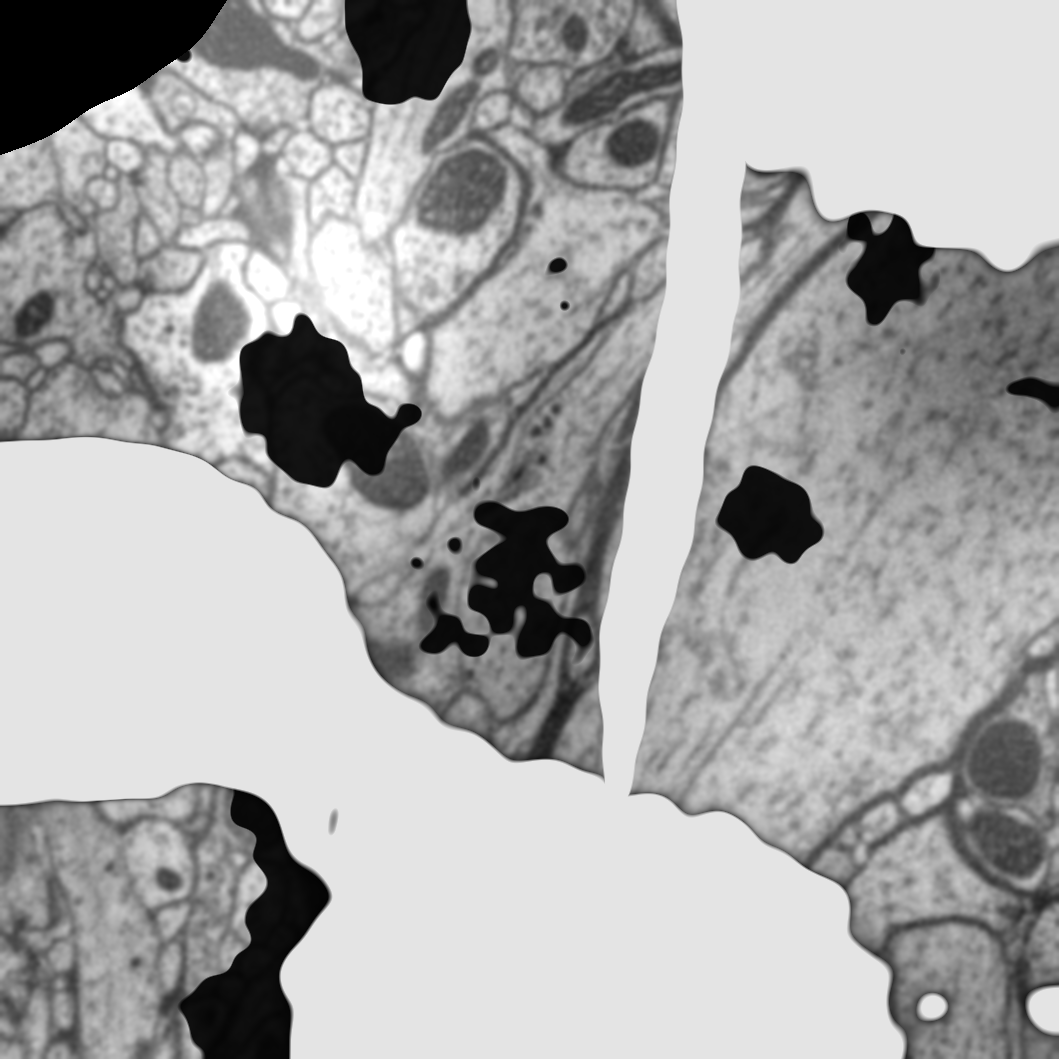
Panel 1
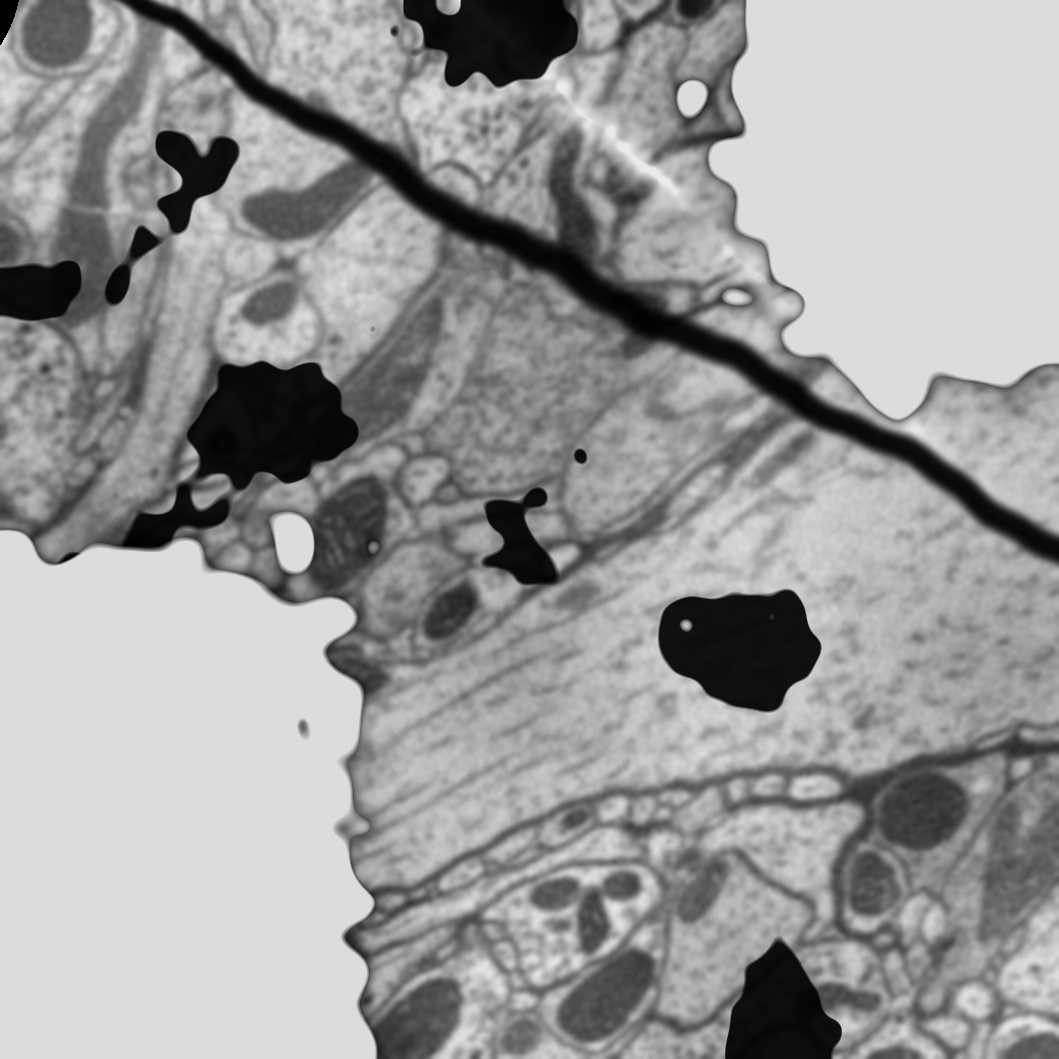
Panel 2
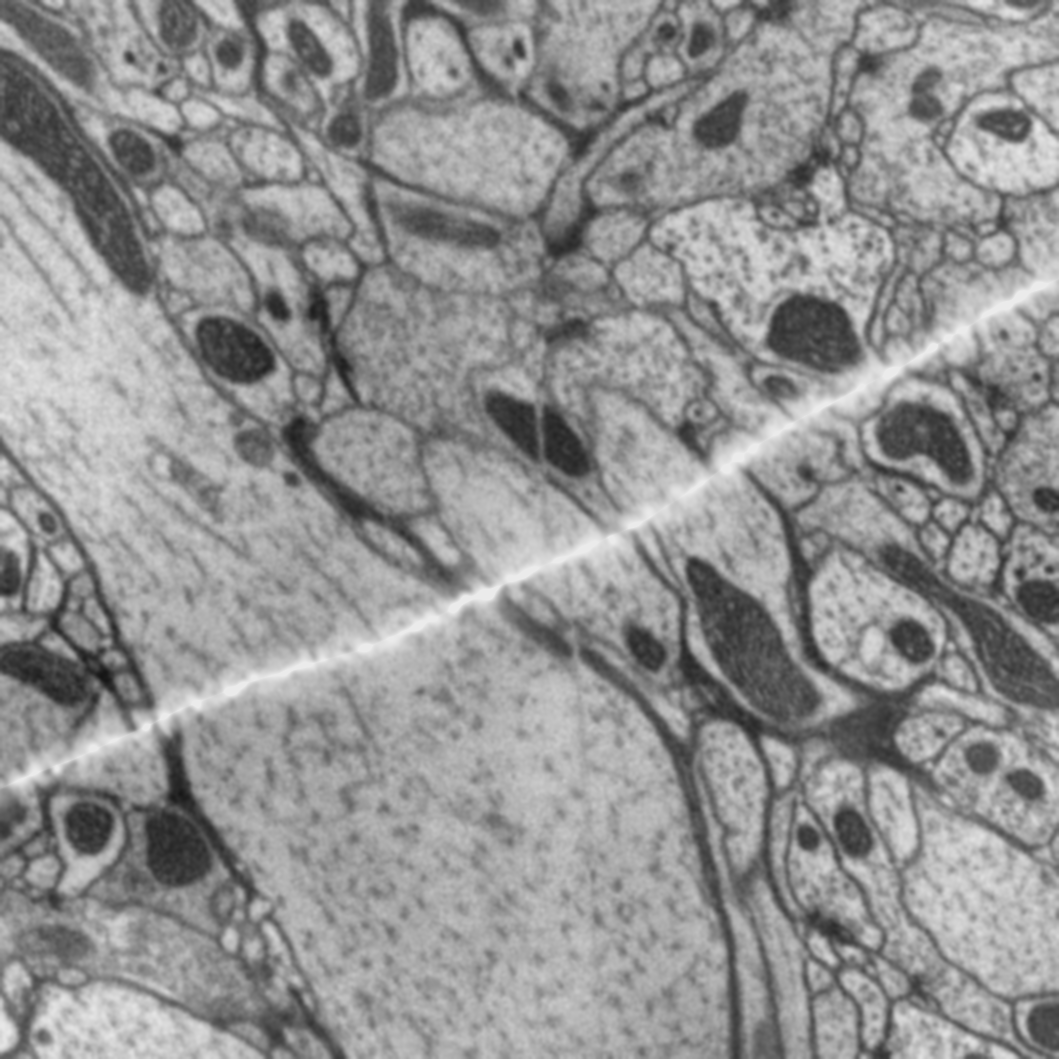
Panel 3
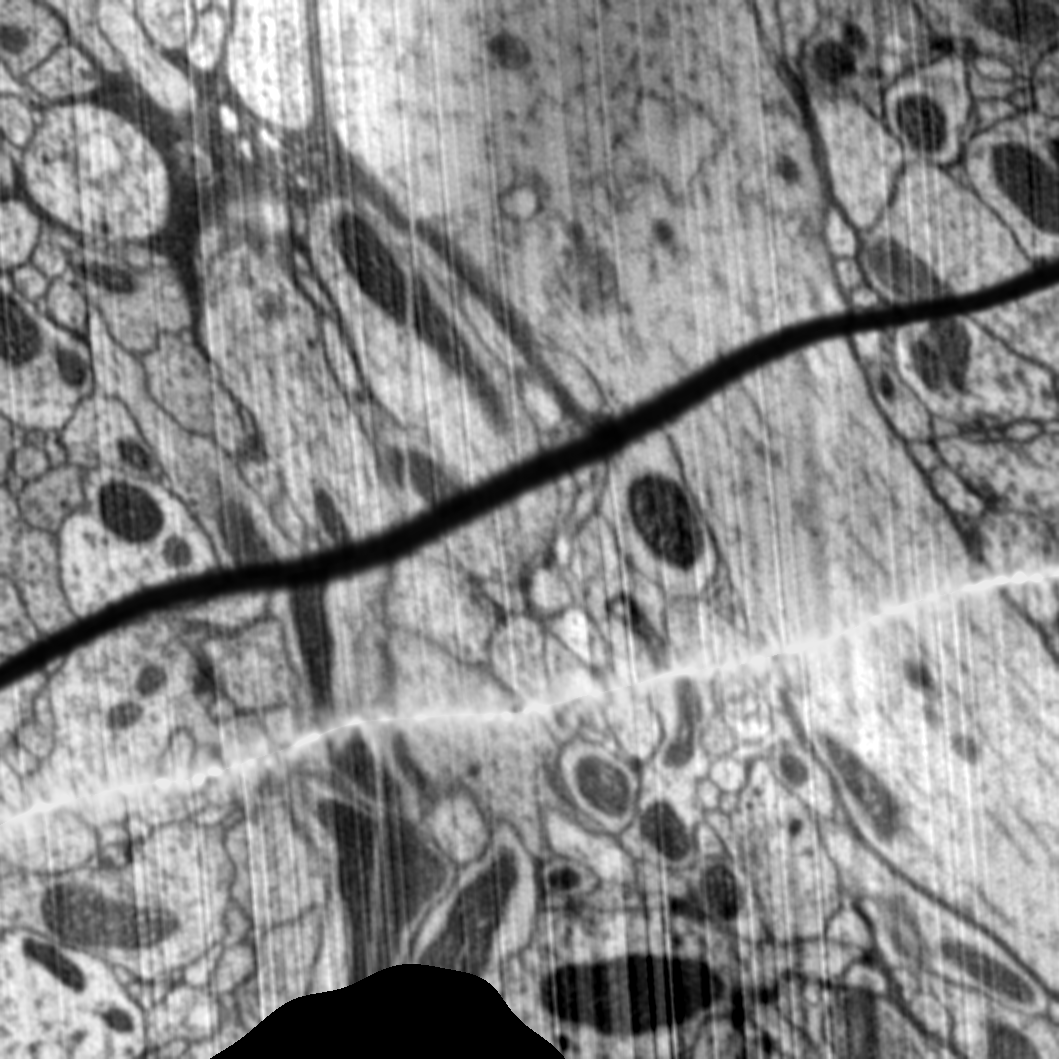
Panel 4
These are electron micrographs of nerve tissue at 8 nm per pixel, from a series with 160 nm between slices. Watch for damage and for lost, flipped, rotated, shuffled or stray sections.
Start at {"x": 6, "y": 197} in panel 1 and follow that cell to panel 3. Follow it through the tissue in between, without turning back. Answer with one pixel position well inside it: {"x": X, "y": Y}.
{"x": 1044, "y": 224}

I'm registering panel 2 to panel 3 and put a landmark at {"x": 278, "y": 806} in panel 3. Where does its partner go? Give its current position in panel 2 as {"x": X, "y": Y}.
{"x": 917, "y": 692}

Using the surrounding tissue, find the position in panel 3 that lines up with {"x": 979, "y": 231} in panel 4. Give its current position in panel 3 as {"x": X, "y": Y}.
{"x": 0, "y": 735}

